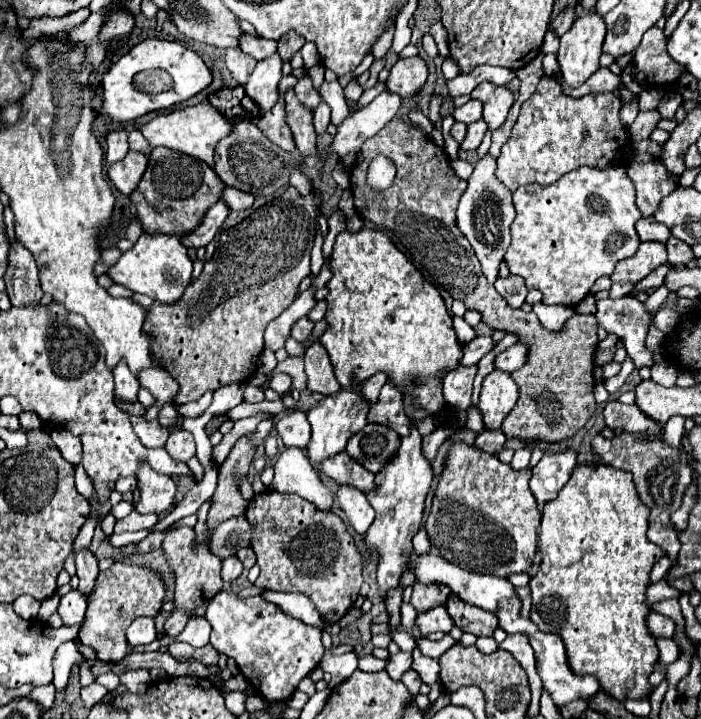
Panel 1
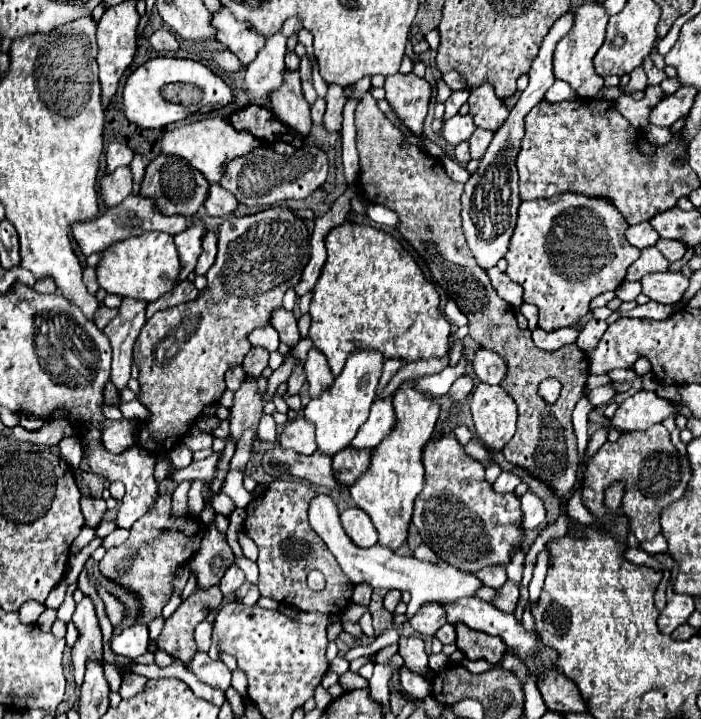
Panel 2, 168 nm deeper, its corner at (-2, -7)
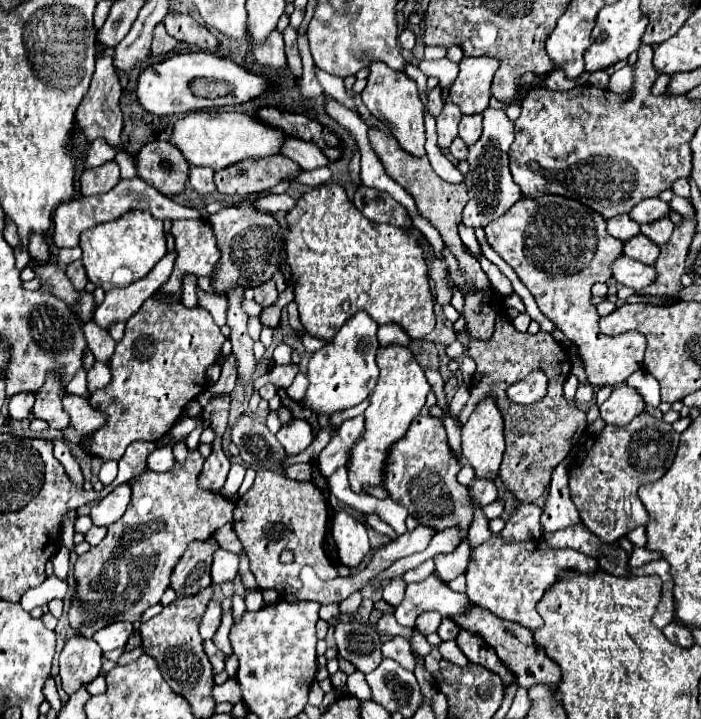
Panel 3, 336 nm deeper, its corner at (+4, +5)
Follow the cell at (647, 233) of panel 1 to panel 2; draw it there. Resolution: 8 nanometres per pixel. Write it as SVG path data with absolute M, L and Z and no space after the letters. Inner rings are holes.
M643 222L643 224L629 226L627 232L625 232L625 238L629 240L629 244L637 246L639 250L643 250L643 248L655 246L657 240L659 240L659 234L657 234L657 230L649 222Z

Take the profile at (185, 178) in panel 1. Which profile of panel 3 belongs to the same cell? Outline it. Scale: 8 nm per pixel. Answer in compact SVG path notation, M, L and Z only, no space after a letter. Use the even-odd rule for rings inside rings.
M147 142L135 160L137 174L161 194L173 196L185 190L189 164L171 142Z

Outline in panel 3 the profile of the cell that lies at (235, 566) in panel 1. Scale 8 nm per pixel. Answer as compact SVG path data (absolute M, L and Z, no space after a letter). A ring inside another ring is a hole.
M217 548L213 554L213 566L211 566L213 584L233 580L237 576L237 568L239 568L239 558L233 552Z

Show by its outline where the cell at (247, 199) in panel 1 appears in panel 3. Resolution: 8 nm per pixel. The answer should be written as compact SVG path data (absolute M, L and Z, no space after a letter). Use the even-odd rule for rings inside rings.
M189 168L189 184L195 188L199 194L211 194L215 192L215 182L213 182L213 170L211 168Z

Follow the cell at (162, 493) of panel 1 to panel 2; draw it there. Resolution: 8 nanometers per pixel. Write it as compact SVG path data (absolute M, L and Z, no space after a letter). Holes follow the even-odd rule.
M103 446L91 456L87 458L89 460L89 468L99 474L99 476L105 476L107 480L121 480L127 488L123 500L121 500L121 506L119 506L119 514L117 514L117 526L119 528L131 528L145 512L149 512L153 508L153 504L157 502L159 498L159 484L153 476L153 470L155 470L155 456L141 448L141 446L131 446L127 448L125 452L113 456L111 452L107 452Z

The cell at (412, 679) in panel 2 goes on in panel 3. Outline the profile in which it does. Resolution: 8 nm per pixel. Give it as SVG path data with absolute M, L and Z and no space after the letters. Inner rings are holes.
M393 636L393 638L385 640L383 642L383 656L403 664L403 668L407 668L407 670L415 668L415 658L411 654L409 642L403 636Z

